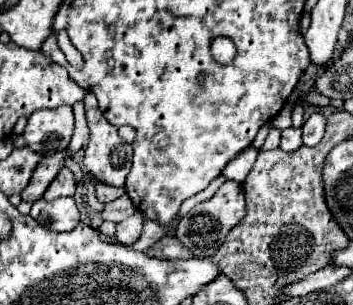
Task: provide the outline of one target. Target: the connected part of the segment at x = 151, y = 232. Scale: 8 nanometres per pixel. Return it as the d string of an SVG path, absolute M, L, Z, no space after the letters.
M144 214L143 217L144 225L139 240L127 246L128 248L139 252L145 252L151 244L154 244L157 240L167 234L167 229L164 226L161 226L158 222L148 219Z

